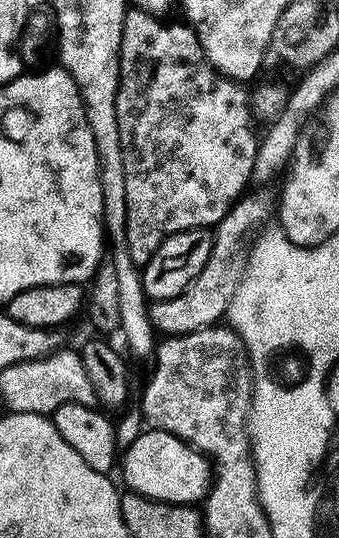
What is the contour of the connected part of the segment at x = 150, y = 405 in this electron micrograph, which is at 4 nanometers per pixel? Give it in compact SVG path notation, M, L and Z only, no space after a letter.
M230 326L206 328L188 336L172 336L158 345L158 360L155 377L152 378L151 385L143 396L141 406L146 423L152 429L167 432L179 440L187 441L211 457L217 467L218 487L219 484L223 488L239 488L242 484L258 485L259 470L252 458L253 441L249 435L257 376L242 336Z

